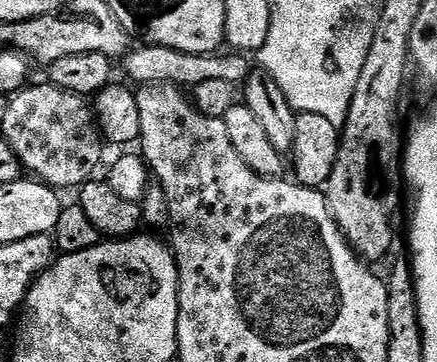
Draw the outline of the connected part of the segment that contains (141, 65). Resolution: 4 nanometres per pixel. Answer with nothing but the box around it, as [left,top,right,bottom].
[121,43,253,87]

